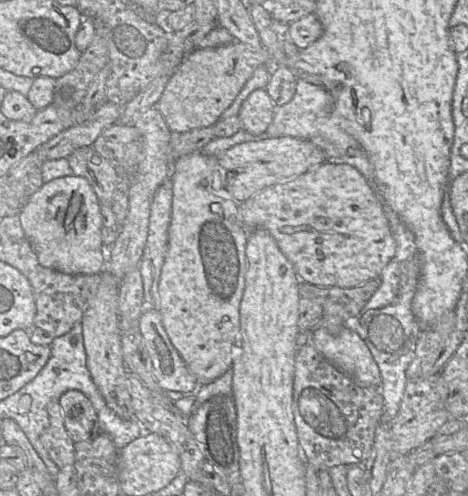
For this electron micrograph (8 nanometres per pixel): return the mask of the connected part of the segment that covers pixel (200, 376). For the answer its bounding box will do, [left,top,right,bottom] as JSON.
[157,152,248,384]

